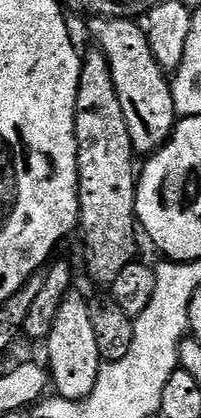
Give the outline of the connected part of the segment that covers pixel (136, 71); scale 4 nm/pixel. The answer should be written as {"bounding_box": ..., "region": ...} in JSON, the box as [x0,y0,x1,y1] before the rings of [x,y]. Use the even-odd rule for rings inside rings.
{"bounding_box":[89,18,179,154],"region":[[[94,18],[89,21],[90,36],[97,47],[106,55],[112,70],[112,80],[116,82],[116,94],[124,109],[128,122],[128,138],[132,138],[135,153],[153,154],[169,140],[179,119],[174,105],[174,90],[167,69],[156,62],[152,46],[146,37],[145,27],[137,19],[107,20]],[[139,24],[139,25],[138,25]]]}

